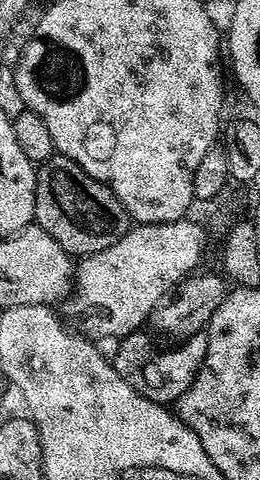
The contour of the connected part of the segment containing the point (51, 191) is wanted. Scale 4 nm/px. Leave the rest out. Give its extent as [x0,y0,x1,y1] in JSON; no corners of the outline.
[34,154,131,257]

